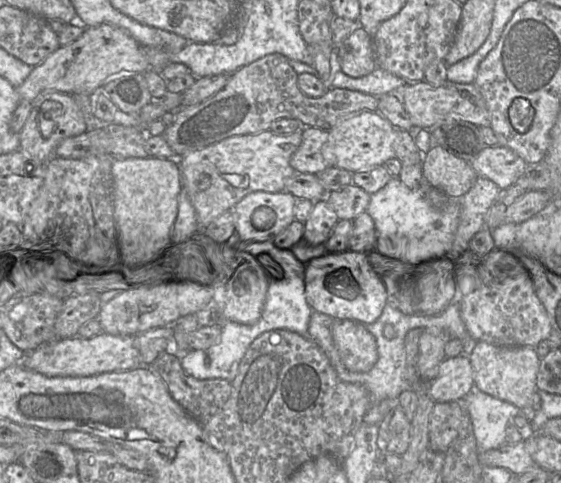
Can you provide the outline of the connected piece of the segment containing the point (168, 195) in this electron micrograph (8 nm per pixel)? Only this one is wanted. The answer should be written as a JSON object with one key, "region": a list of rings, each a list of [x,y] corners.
{"region":[[[154,157],[113,160],[112,173],[124,259],[152,261],[171,253],[179,245],[177,223],[182,190],[179,160]]]}

